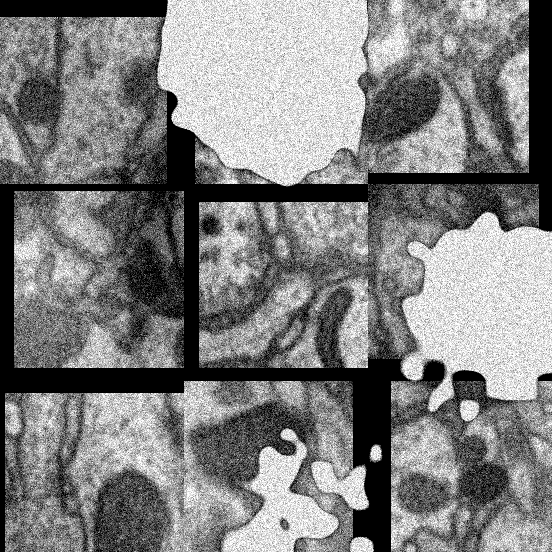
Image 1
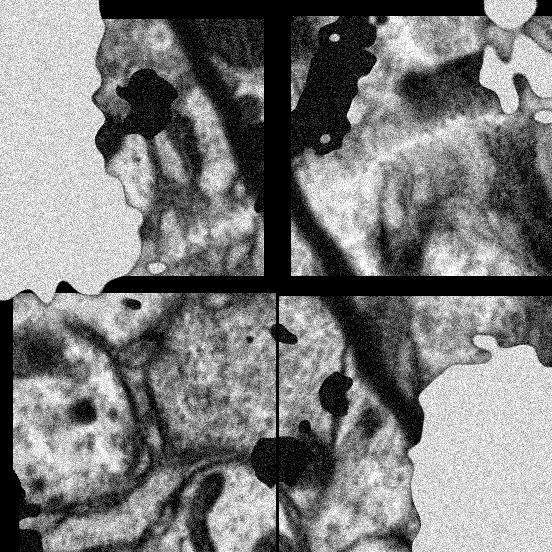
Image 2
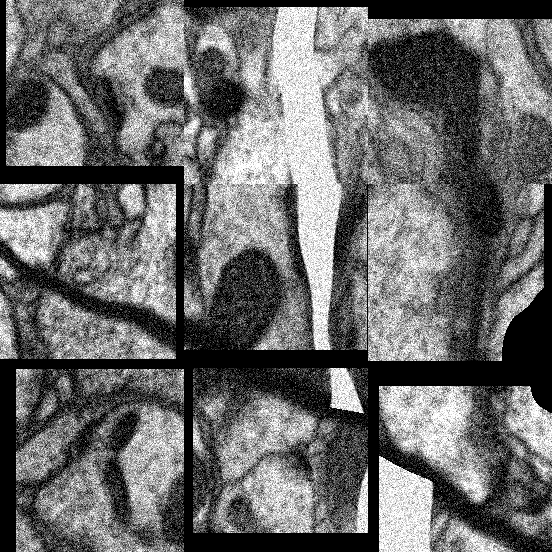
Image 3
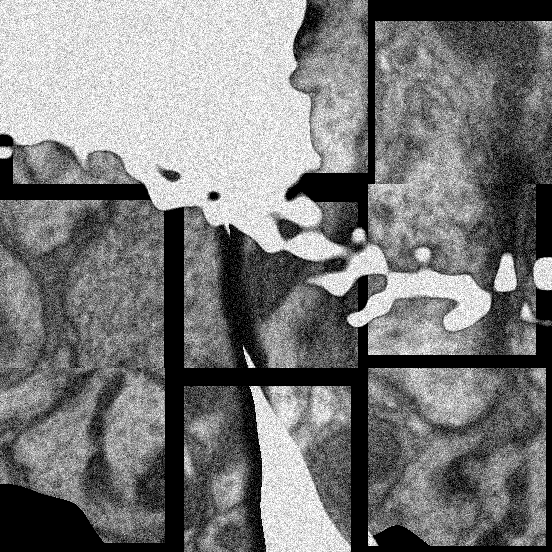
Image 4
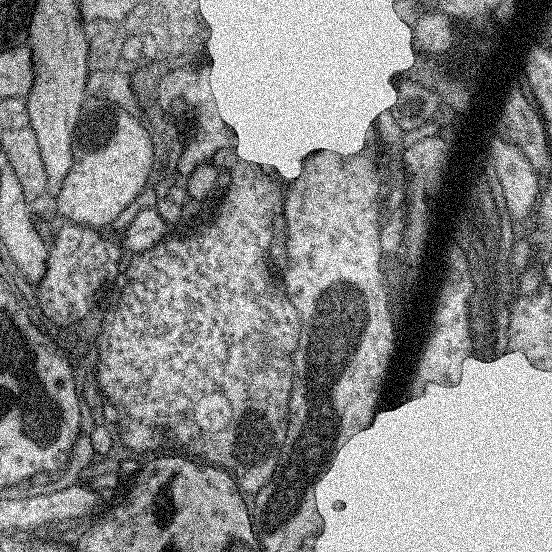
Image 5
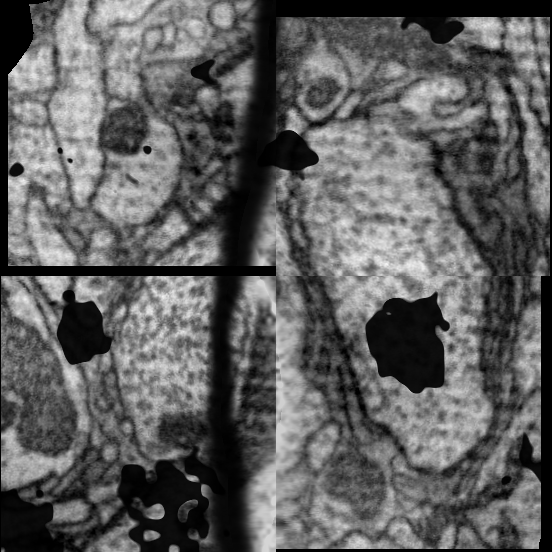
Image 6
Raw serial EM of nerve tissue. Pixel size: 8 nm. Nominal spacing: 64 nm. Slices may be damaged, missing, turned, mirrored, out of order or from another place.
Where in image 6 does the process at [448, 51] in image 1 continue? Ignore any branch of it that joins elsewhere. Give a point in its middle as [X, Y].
[154, 38]

